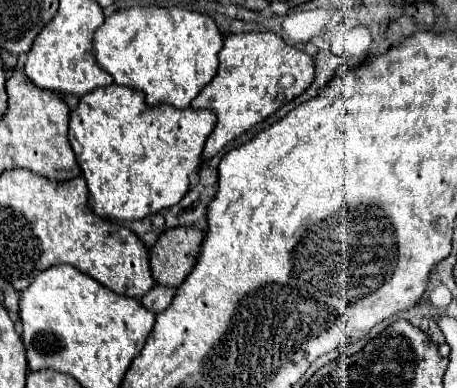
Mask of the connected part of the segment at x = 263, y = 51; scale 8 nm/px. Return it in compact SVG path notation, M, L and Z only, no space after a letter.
M272 31L228 35L218 57L220 67L216 77L190 103L192 109L210 109L218 117L218 123L204 147L204 161L214 157L226 143L304 93L314 81L314 57L284 43L284 39Z

